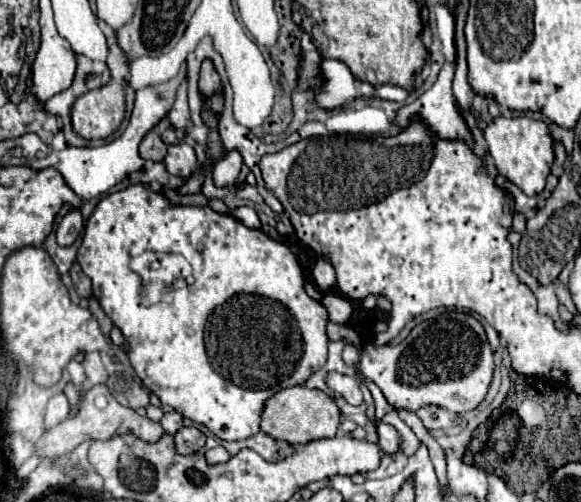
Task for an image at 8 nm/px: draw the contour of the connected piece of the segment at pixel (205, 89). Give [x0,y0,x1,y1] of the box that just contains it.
[200,60,222,98]

